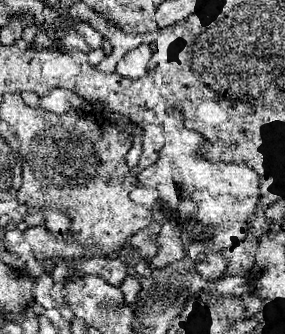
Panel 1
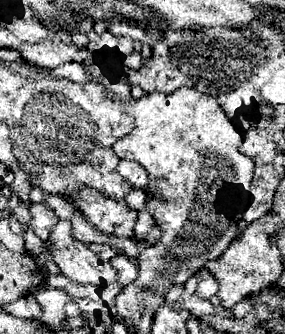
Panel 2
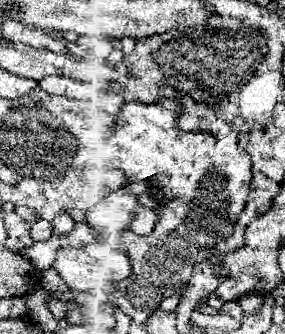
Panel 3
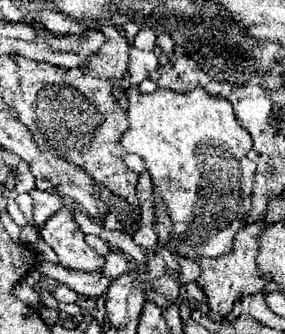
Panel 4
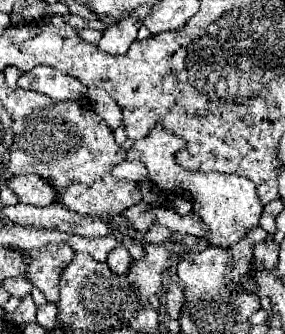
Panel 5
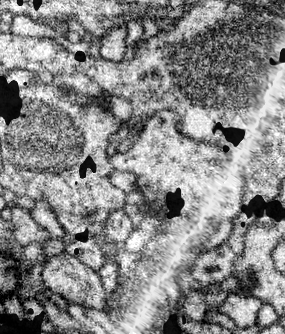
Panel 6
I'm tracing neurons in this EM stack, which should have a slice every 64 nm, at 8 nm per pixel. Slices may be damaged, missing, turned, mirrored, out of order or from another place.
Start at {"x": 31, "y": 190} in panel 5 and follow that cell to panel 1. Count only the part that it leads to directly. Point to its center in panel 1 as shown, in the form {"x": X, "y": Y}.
{"x": 57, "y": 223}

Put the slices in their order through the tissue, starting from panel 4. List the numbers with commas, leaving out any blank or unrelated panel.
4, 2, 3, 6, 1, 5

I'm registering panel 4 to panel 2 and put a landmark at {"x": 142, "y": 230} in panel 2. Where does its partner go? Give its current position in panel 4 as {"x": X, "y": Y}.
{"x": 142, "y": 226}

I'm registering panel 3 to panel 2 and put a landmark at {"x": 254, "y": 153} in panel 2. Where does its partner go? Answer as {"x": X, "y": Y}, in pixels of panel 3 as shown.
{"x": 253, "y": 153}

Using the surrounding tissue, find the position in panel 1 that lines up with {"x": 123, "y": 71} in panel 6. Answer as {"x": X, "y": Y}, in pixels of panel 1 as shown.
{"x": 142, "y": 89}

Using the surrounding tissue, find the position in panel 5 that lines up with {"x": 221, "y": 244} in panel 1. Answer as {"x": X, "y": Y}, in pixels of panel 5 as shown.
{"x": 211, "y": 249}

